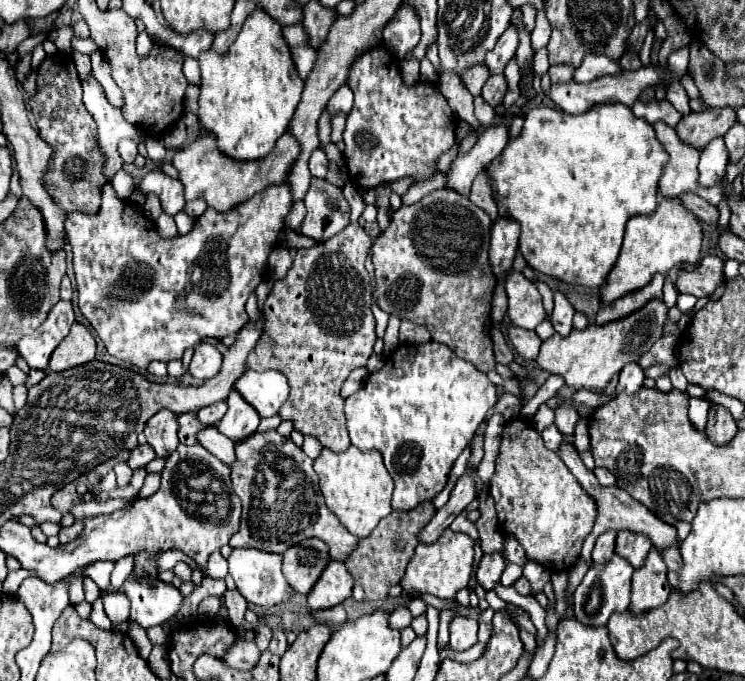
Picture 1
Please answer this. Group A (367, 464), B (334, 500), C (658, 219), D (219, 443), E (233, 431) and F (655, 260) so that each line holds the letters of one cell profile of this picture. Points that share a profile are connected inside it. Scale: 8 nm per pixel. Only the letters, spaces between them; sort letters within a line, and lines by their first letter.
A B
C F
D
E

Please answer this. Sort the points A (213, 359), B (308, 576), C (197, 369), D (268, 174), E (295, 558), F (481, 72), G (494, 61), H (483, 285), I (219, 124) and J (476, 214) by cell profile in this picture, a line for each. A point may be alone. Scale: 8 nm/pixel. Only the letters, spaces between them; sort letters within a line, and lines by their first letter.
A C
B E
D
F
G
H J
I

